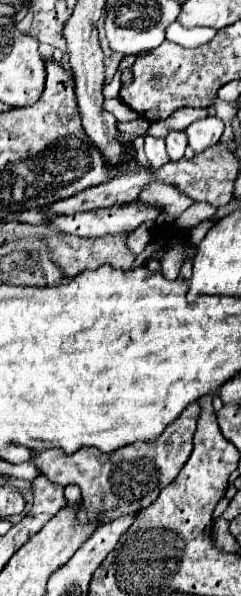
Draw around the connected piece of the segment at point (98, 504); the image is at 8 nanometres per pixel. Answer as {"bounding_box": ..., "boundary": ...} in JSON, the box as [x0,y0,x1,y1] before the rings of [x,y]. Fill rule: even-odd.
{"bounding_box":[33,403,199,525],"boundary":[[[191,403],[157,441],[137,441],[113,453],[101,453],[99,449],[81,449],[81,453],[65,455],[63,449],[45,449],[41,457],[33,457],[33,463],[49,481],[59,483],[63,487],[71,483],[81,487],[83,507],[77,513],[81,523],[97,519],[101,525],[105,525],[121,515],[133,515],[145,509],[157,499],[159,491],[179,475],[191,455],[197,417],[199,405]]]}

